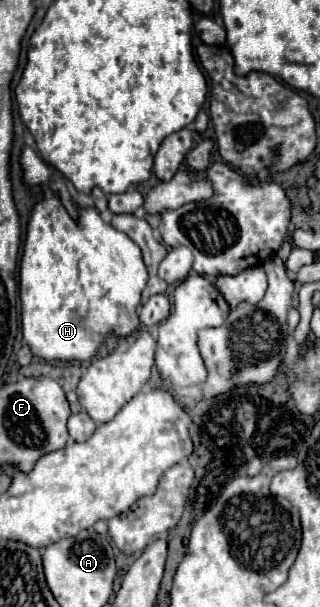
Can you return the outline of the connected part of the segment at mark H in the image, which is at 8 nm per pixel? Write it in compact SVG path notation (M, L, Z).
M51 196L51 198L43 198L41 202L35 204L33 212L31 212L31 220L29 220L29 228L27 228L27 238L25 238L25 248L23 248L23 258L21 258L21 268L19 268L19 298L21 298L21 328L23 328L23 340L29 344L31 352L47 362L51 360L63 360L63 362L87 362L91 360L97 350L105 344L105 340L109 336L129 336L139 328L139 316L137 316L137 308L141 304L141 292L147 284L147 268L143 264L141 258L141 250L139 246L127 236L117 232L111 224L105 224L99 216L99 212L95 208L81 208L79 210L79 222L75 222L67 210L63 208L63 204L59 202L59 198Z

